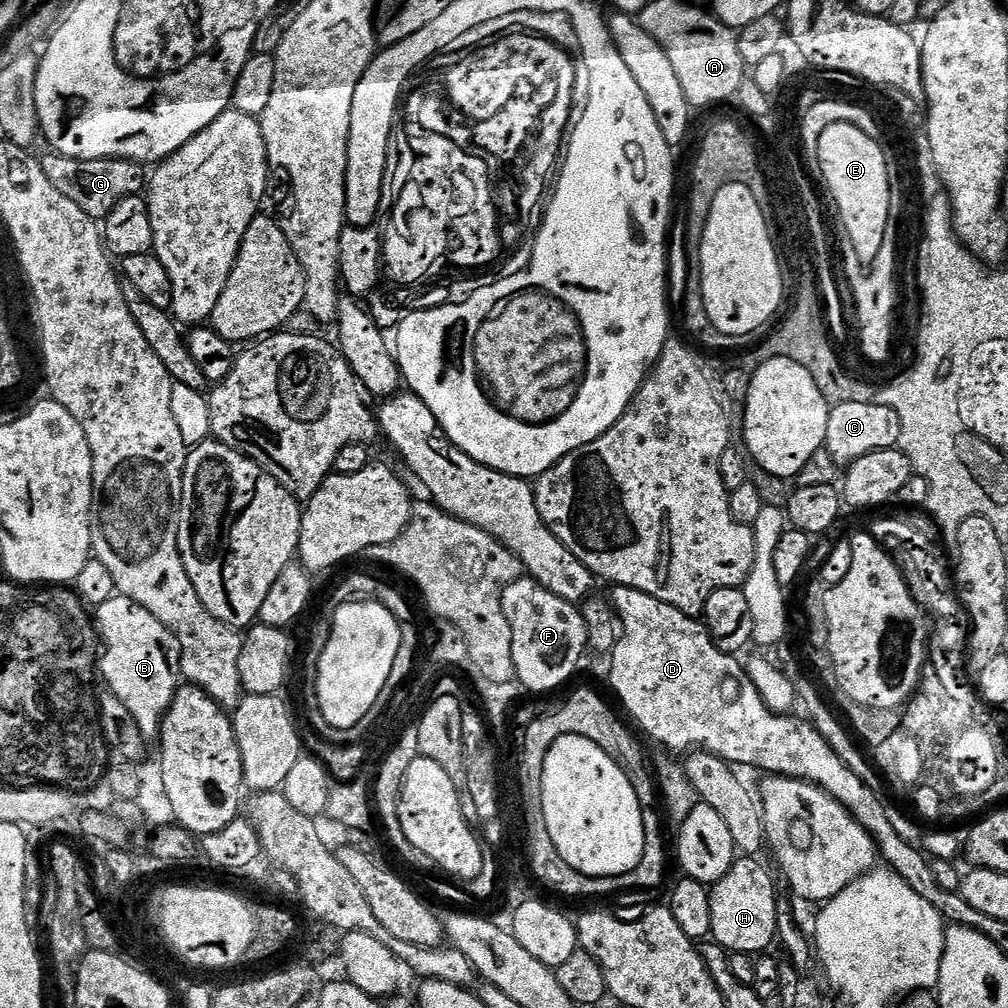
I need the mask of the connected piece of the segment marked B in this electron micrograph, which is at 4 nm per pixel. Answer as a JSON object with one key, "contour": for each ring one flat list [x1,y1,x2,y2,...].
{"contour":[[115,594,108,601,95,609,94,620,98,625,98,636,102,641,102,655,98,660,98,668,102,673,102,680,105,680,107,691,113,692,134,714,134,722,138,722,138,730,146,738,152,738,160,731,160,723,172,705,172,699,176,697,177,688,181,687,182,677,180,674,180,643,178,638,150,610,138,606,130,598]]}

